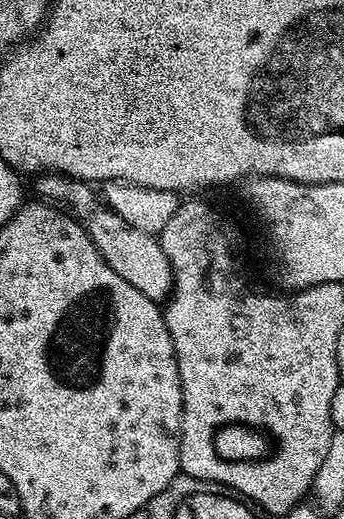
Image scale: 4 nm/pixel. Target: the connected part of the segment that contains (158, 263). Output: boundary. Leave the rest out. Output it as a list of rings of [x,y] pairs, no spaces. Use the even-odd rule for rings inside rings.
[[[45,172],[35,178],[36,189],[41,198],[51,199],[59,203],[67,212],[75,215],[80,224],[96,244],[104,262],[113,269],[130,287],[138,287],[146,299],[159,302],[160,297],[167,298],[172,292],[172,264],[162,251],[159,240],[146,231],[138,231],[138,227],[130,227],[122,215],[109,209],[87,181],[77,181],[74,177],[65,177],[63,173]],[[53,197],[53,198],[52,198]],[[97,197],[97,198],[96,198]],[[61,201],[61,202],[60,202]]]

